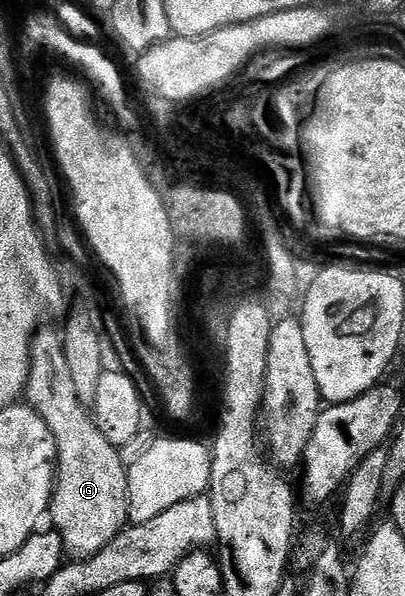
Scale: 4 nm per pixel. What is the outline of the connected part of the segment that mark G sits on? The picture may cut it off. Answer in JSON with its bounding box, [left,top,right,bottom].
[23,326,129,562]

